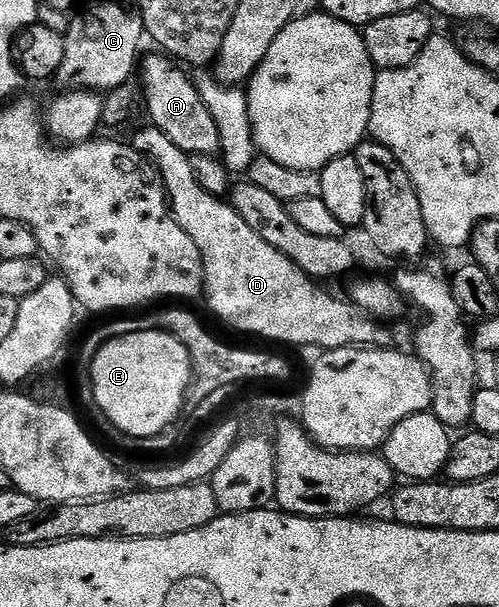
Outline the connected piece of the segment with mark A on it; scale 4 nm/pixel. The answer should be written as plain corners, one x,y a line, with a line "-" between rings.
165,54
157,56
146,55
139,64
139,80
145,87
143,92
143,106
149,110
148,123
154,128
163,130
179,150
195,154
207,154
217,156
221,150
221,139
219,138
219,126
215,118
211,118
211,110
199,98
199,90
196,83
191,79
184,67
178,61

